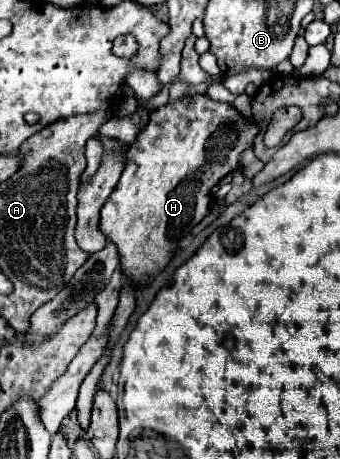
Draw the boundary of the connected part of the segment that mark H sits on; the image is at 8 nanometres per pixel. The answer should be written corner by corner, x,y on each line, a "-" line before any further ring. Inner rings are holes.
200,93
170,101
150,113
148,123
140,129
136,141
128,147
122,177
102,207
100,219
102,233
108,235
118,247
122,271
134,277
138,287
144,287
168,265
170,257
178,249
178,243
196,223
204,219
204,215
210,211
216,187
222,179
228,183
232,181
232,173
238,169
242,153
252,147
256,135
258,123
240,115
234,105
212,101
208,95

